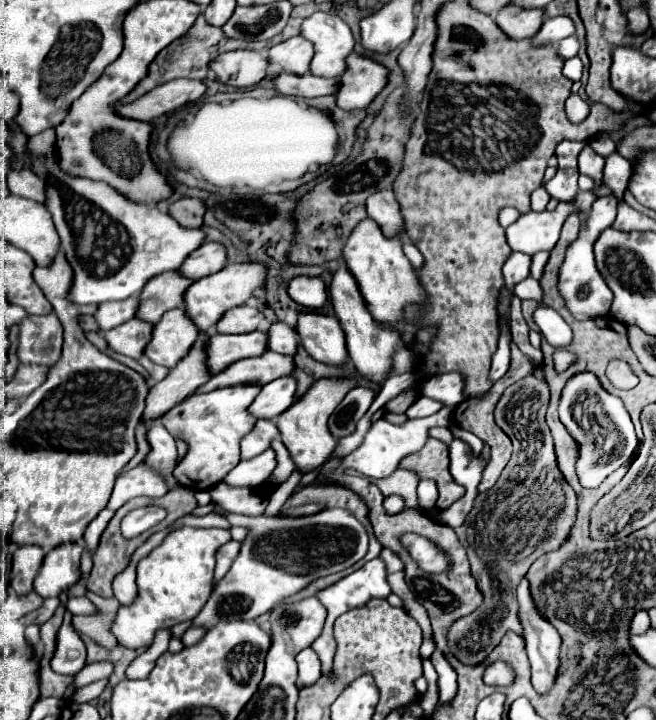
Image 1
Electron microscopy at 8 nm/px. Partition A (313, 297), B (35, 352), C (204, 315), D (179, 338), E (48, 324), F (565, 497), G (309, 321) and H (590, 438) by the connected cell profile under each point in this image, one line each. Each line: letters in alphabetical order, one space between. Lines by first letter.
A
B E
C
D
F
G
H

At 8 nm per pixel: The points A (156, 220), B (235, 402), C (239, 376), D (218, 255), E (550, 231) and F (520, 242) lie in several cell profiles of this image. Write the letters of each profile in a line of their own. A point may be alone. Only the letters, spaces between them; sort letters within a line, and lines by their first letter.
A
B
C
D
E F

